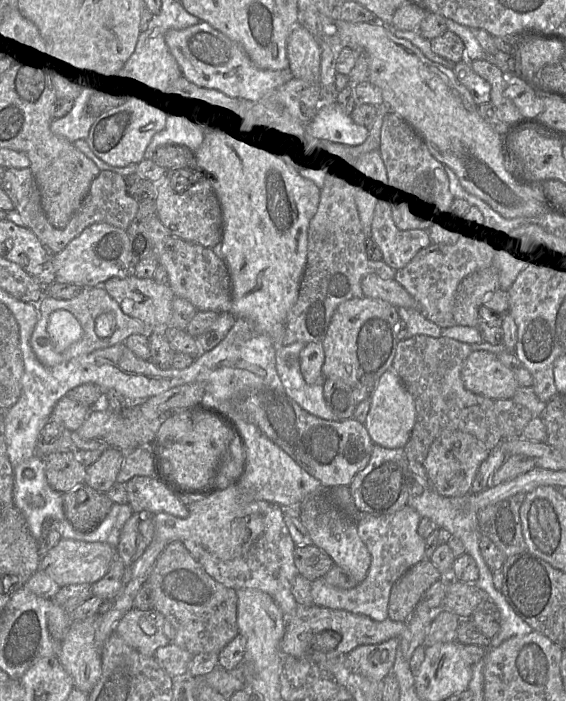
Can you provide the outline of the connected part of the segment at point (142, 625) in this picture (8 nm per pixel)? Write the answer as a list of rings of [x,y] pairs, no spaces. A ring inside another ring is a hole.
[[[133,607],[119,621],[116,633],[140,654],[152,657],[158,648],[171,643],[165,634],[165,620],[155,609]]]

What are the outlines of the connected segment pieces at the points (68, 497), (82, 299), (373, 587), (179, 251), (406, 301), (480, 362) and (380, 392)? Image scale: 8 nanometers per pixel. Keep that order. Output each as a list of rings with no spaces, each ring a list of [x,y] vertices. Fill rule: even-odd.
[[[86,483],[63,494],[63,510],[72,526],[80,532],[91,532],[105,519],[113,502],[105,492],[97,491]]]
[[[83,287],[82,291],[71,299],[56,299],[47,295],[43,295],[37,304],[38,321],[30,338],[31,348],[37,359],[45,366],[52,367],[60,363],[66,362],[74,357],[91,353],[95,350],[108,348],[116,344],[121,344],[132,334],[146,334],[148,336],[149,329],[141,320],[132,318],[121,310],[119,304],[110,297],[103,287]],[[102,313],[110,313],[114,317],[115,330],[106,338],[100,338],[95,333],[95,320]]]
[[[406,505],[402,509],[385,515],[366,515],[358,521],[358,535],[371,555],[371,565],[365,580],[352,589],[339,589],[326,583],[323,578],[311,582],[313,605],[334,610],[345,610],[354,614],[365,615],[381,622],[388,618],[388,605],[393,585],[409,569],[425,559],[425,539],[417,531],[421,516],[416,510]]]
[[[169,235],[158,263],[168,275],[168,285],[175,297],[188,300],[197,311],[229,313],[232,304],[232,285],[225,261],[219,259],[212,249]]]
[[[367,275],[361,282],[364,298],[384,301],[395,308],[418,309],[415,299],[395,280]]]
[[[472,351],[466,358],[461,379],[467,390],[492,400],[512,399],[519,384],[513,372],[488,351]]]
[[[392,368],[380,377],[370,401],[371,405],[364,426],[372,442],[388,449],[403,448],[416,422],[416,408],[413,397]]]

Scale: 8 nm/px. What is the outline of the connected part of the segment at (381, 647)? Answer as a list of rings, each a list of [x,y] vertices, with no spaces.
[[[399,638],[362,645],[349,652],[348,658],[355,663],[355,671],[369,679],[381,681],[392,672],[399,645]]]

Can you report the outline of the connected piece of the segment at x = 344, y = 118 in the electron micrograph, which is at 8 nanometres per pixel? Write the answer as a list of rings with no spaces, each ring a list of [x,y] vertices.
[[[338,103],[321,106],[312,119],[308,120],[306,136],[323,138],[339,144],[358,145],[368,136],[369,129],[353,122],[351,117],[343,112]]]

